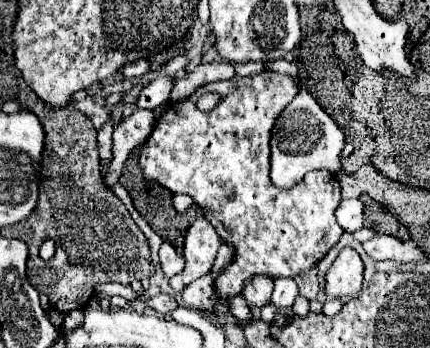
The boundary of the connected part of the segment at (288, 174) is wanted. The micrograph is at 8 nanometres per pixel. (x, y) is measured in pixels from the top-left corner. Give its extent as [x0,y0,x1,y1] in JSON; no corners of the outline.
[271,91,345,189]

